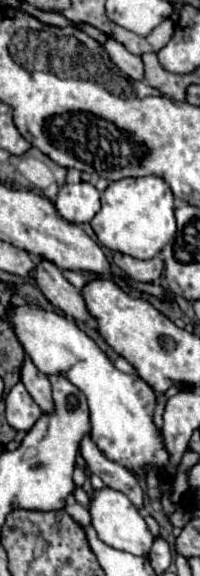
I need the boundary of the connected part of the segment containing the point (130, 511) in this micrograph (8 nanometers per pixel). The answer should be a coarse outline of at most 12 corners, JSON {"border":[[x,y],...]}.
{"border":[[95,492],[91,524],[107,546],[147,556],[155,542],[123,492]]}

